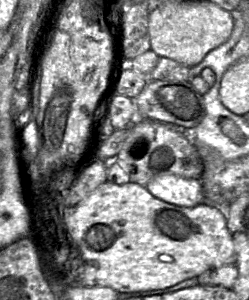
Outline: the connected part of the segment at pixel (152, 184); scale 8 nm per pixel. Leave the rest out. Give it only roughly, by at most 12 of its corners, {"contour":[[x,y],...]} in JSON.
{"contour":[[163,175],[146,188],[180,207],[204,202],[201,179]]}

